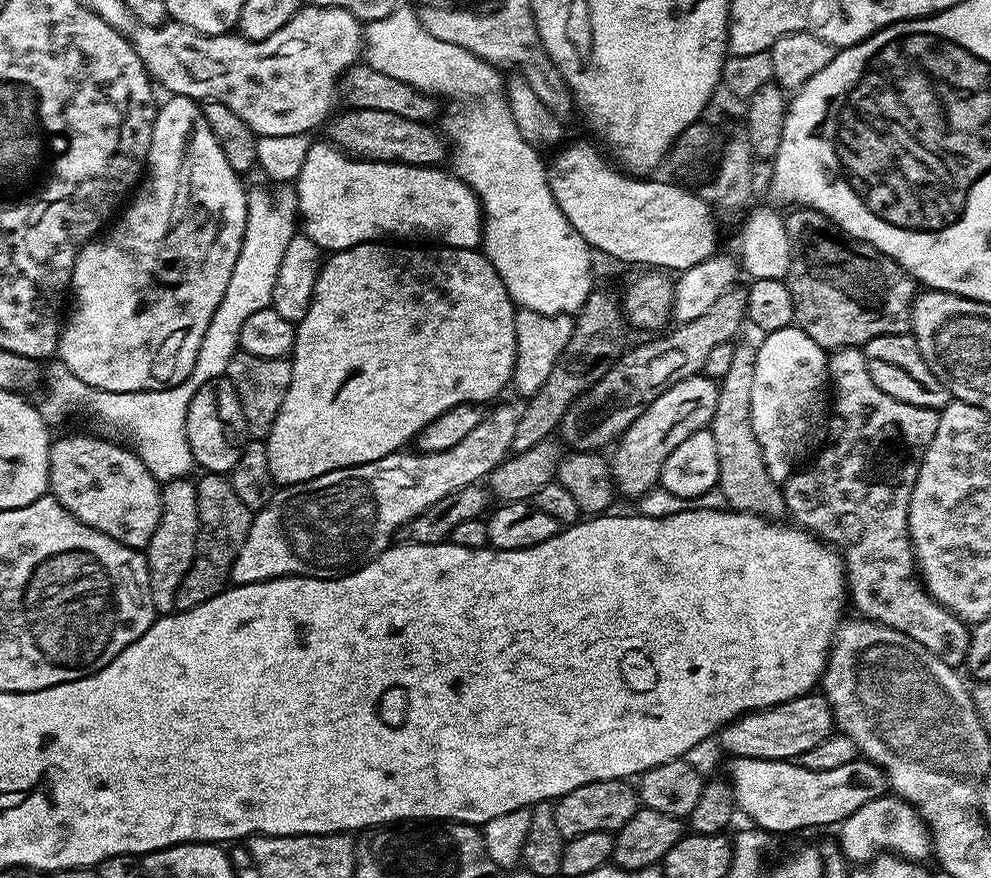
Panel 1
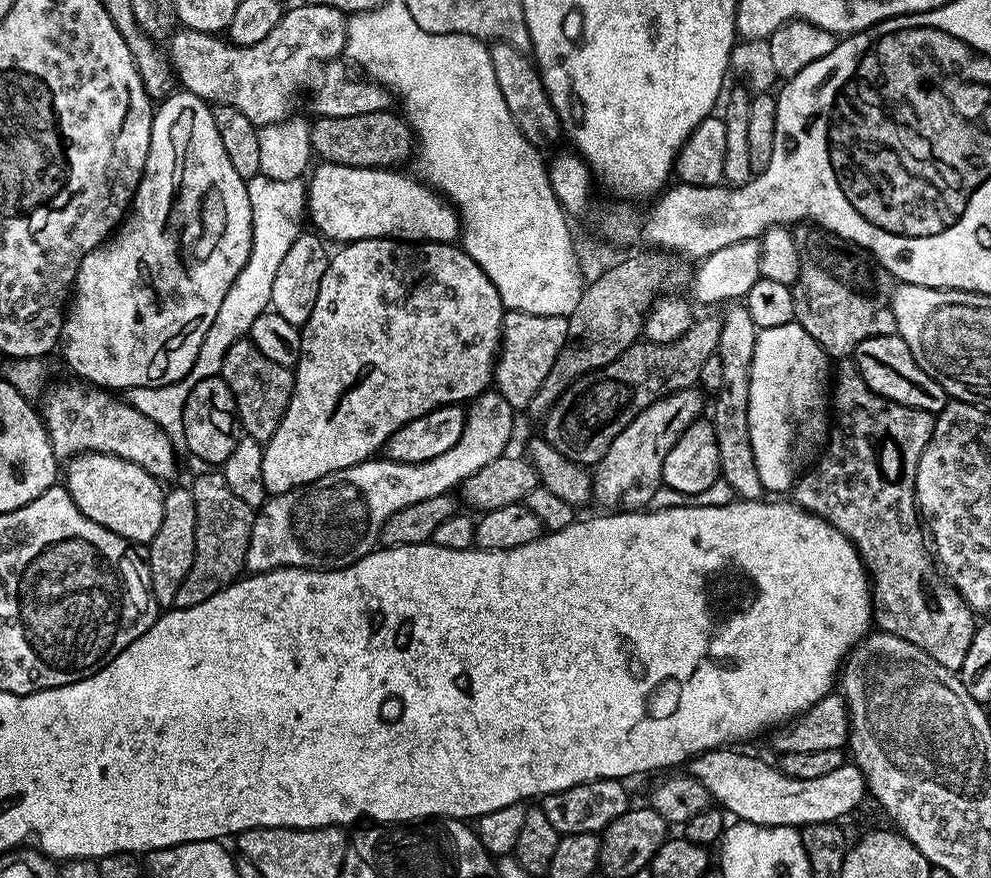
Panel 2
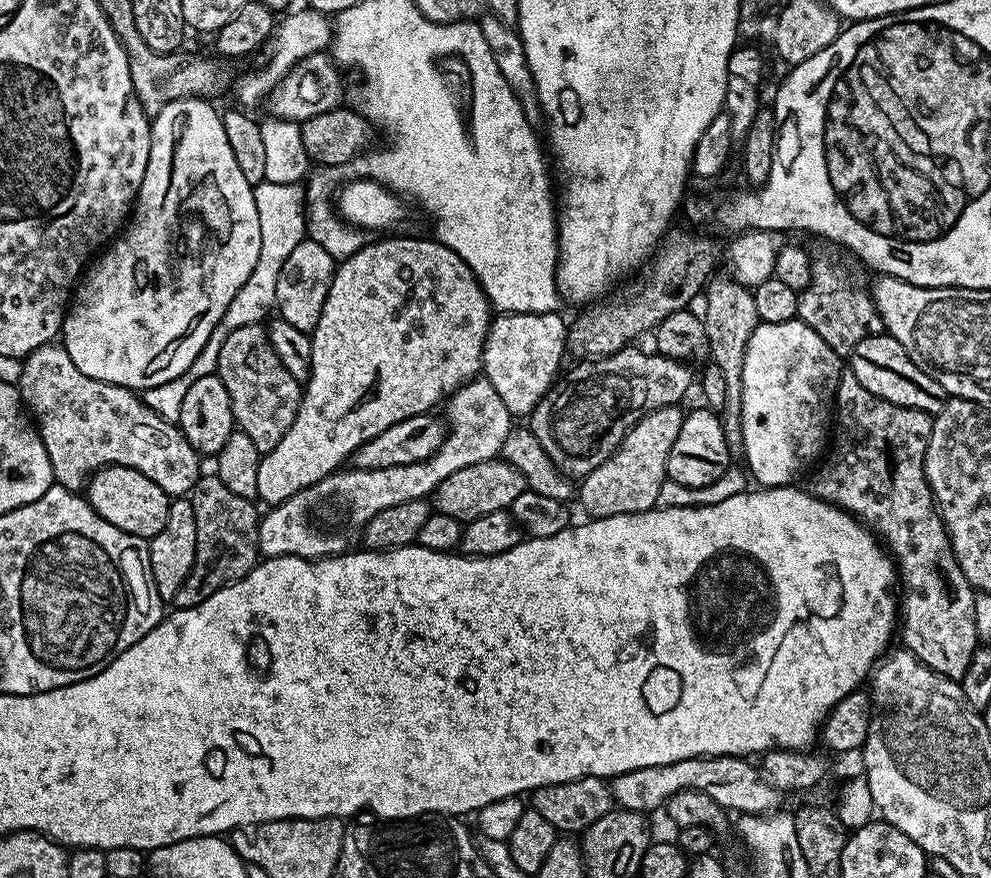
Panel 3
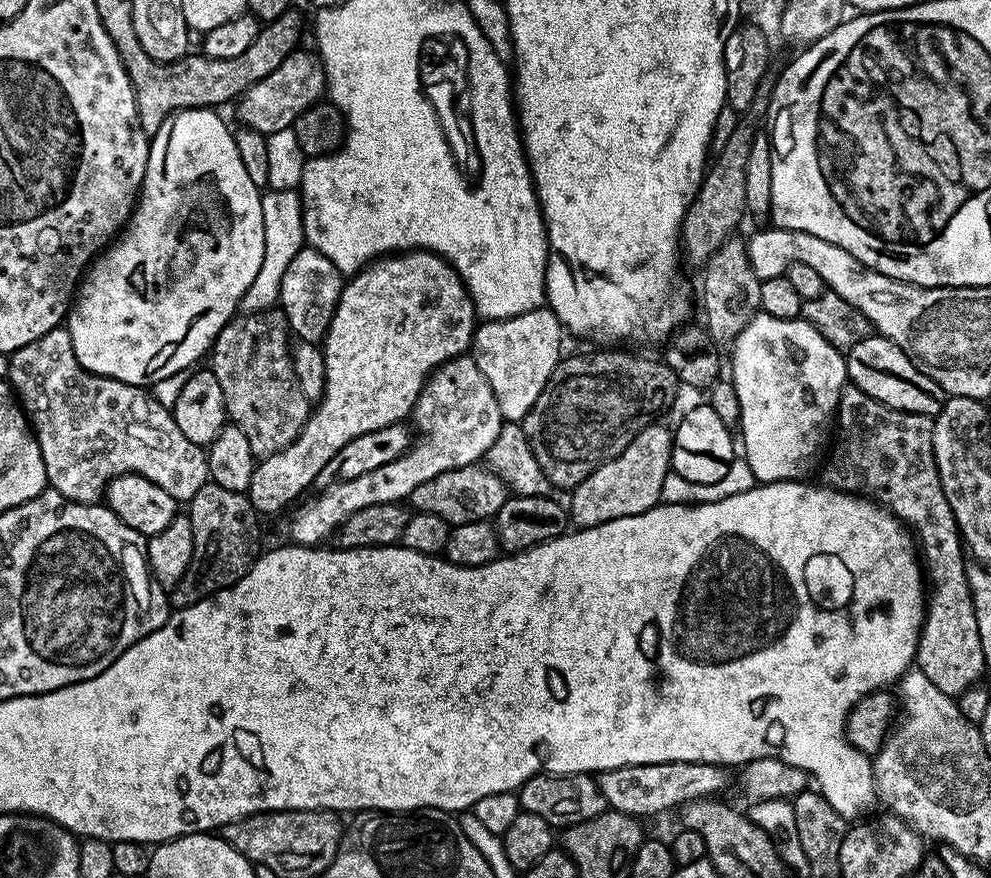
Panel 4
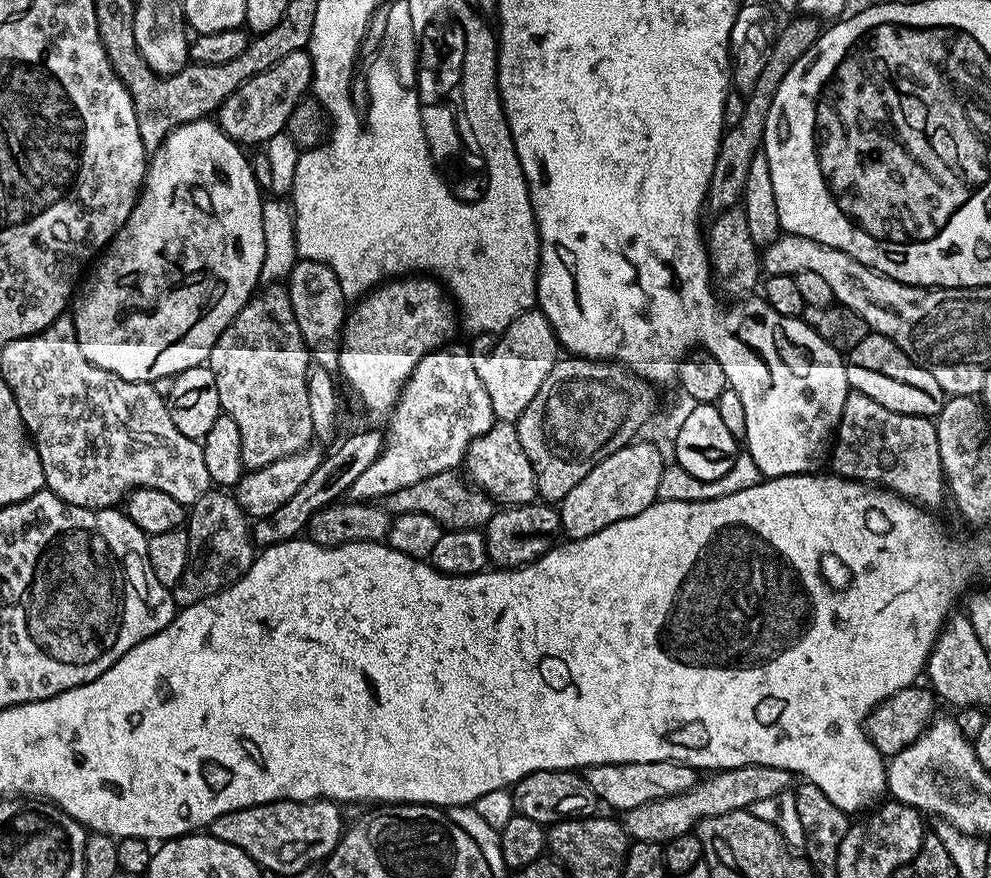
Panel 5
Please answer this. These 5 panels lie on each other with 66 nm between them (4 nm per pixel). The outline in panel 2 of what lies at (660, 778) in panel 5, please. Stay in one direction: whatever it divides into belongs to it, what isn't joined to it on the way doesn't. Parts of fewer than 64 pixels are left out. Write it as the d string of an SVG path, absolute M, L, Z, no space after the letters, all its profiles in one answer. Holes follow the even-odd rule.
M732 746L711 748L709 752L700 753L690 764L691 775L706 786L709 797L725 813L733 812L736 820L791 828L830 824L843 821L843 816L850 815L863 802L864 796L866 800L864 775L855 763L846 762L822 778L790 778L775 763L767 764L756 756L736 750Z

